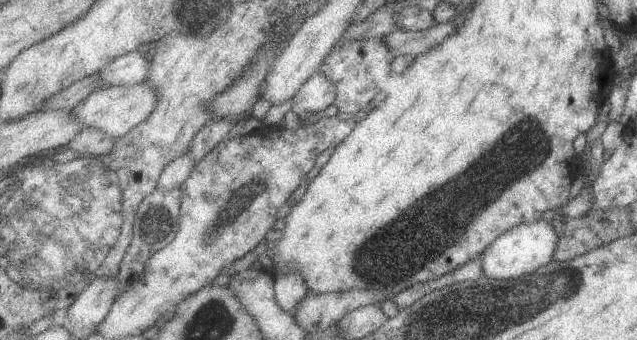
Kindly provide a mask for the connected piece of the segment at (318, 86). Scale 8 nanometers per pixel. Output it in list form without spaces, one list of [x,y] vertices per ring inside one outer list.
[[[316,72],[306,81],[306,84],[295,94],[292,102],[292,112],[301,118],[304,112],[322,112],[332,106],[338,98],[338,90],[328,76]]]

